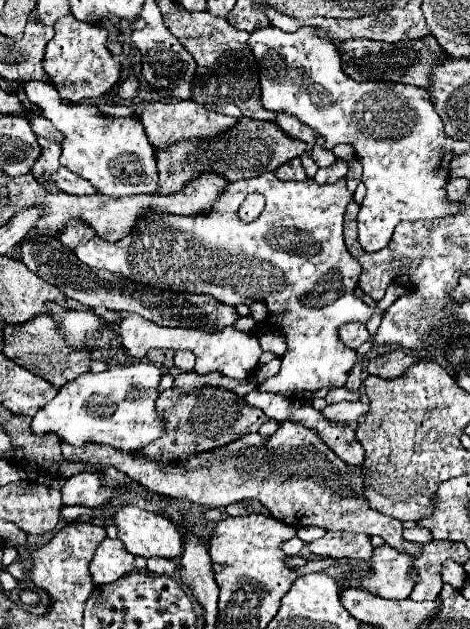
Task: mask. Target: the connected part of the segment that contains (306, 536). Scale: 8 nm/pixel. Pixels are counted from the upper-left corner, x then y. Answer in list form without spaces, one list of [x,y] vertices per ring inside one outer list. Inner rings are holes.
[[[298,527],[298,537],[304,541],[304,543],[312,543],[314,539],[318,537],[324,537],[326,529],[324,527]]]

